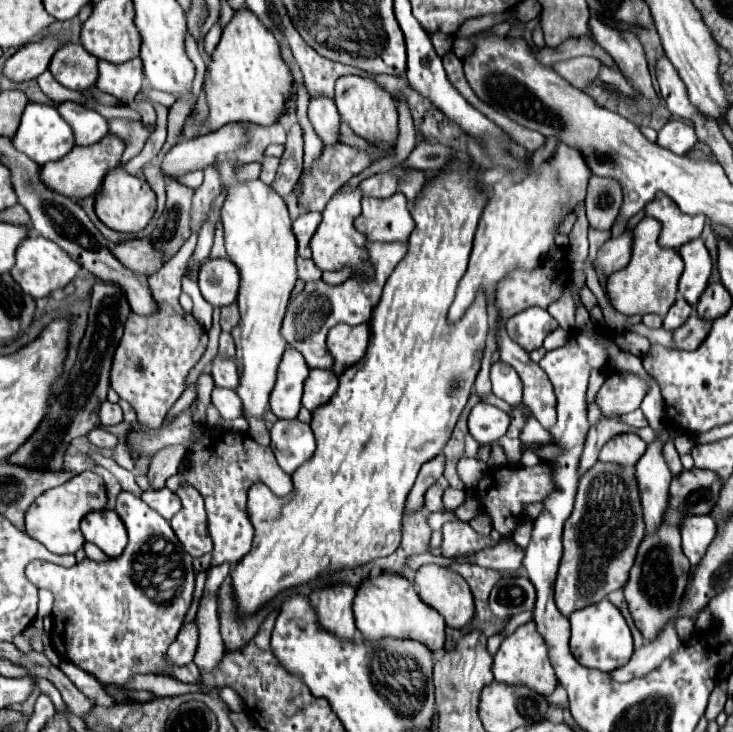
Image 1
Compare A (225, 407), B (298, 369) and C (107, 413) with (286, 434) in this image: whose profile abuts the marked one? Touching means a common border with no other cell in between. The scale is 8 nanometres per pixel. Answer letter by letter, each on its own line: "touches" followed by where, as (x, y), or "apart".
A: apart
B: touches (287, 418)
C: apart

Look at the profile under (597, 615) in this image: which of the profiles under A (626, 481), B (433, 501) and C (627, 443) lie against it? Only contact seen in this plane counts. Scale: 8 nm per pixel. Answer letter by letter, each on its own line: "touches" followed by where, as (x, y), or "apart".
A: touches (586, 605)
B: apart
C: apart

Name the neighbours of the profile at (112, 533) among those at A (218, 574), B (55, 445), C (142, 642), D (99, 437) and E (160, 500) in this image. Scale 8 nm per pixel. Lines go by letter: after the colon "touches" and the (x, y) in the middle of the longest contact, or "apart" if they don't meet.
A: apart
B: apart
C: touches (126, 532)
D: apart
E: apart

